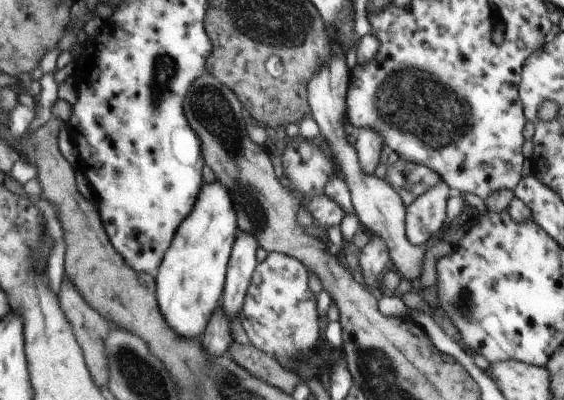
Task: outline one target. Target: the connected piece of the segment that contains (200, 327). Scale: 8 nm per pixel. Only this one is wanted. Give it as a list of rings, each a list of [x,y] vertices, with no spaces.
[[[216,179],[201,184],[190,212],[176,228],[154,277],[160,312],[178,336],[192,340],[204,334],[222,297],[236,232],[238,220],[228,190]]]

